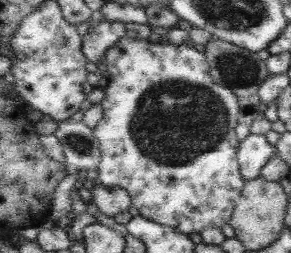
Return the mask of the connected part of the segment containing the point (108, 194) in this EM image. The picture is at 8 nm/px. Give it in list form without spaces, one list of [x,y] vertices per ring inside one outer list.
[[[102,184],[90,186],[94,204],[99,210],[99,215],[109,217],[129,211],[131,204],[134,206],[132,196],[122,187],[105,186]]]

